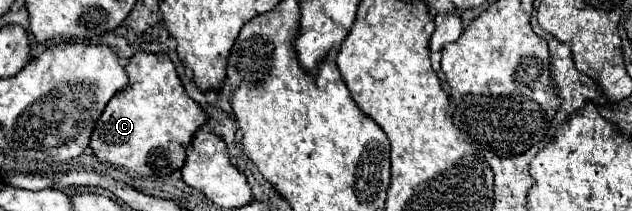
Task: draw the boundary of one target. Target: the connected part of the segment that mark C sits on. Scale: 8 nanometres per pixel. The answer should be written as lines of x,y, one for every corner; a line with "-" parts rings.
138,52
130,58
126,74
134,84
108,102
98,126
94,126
90,148
100,162
134,170
140,176
168,176
184,166
186,146
206,122
206,114
184,92
168,56

